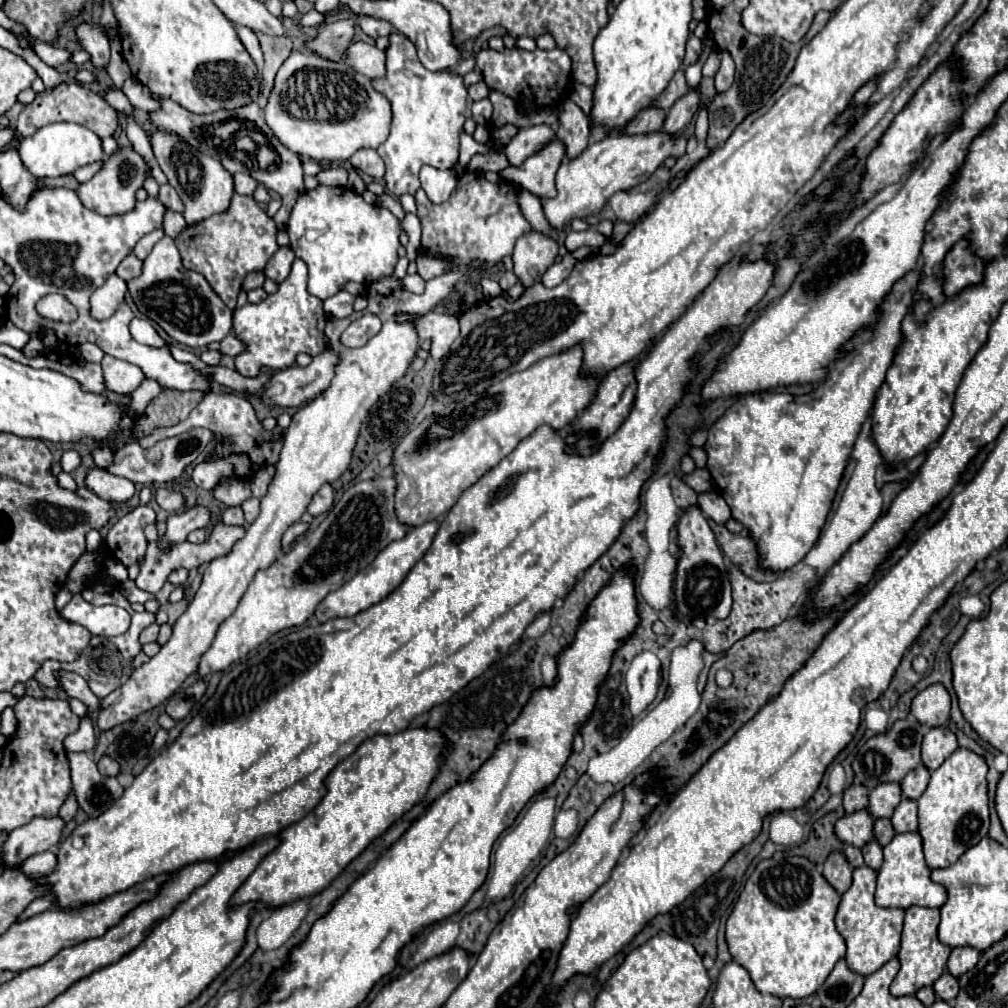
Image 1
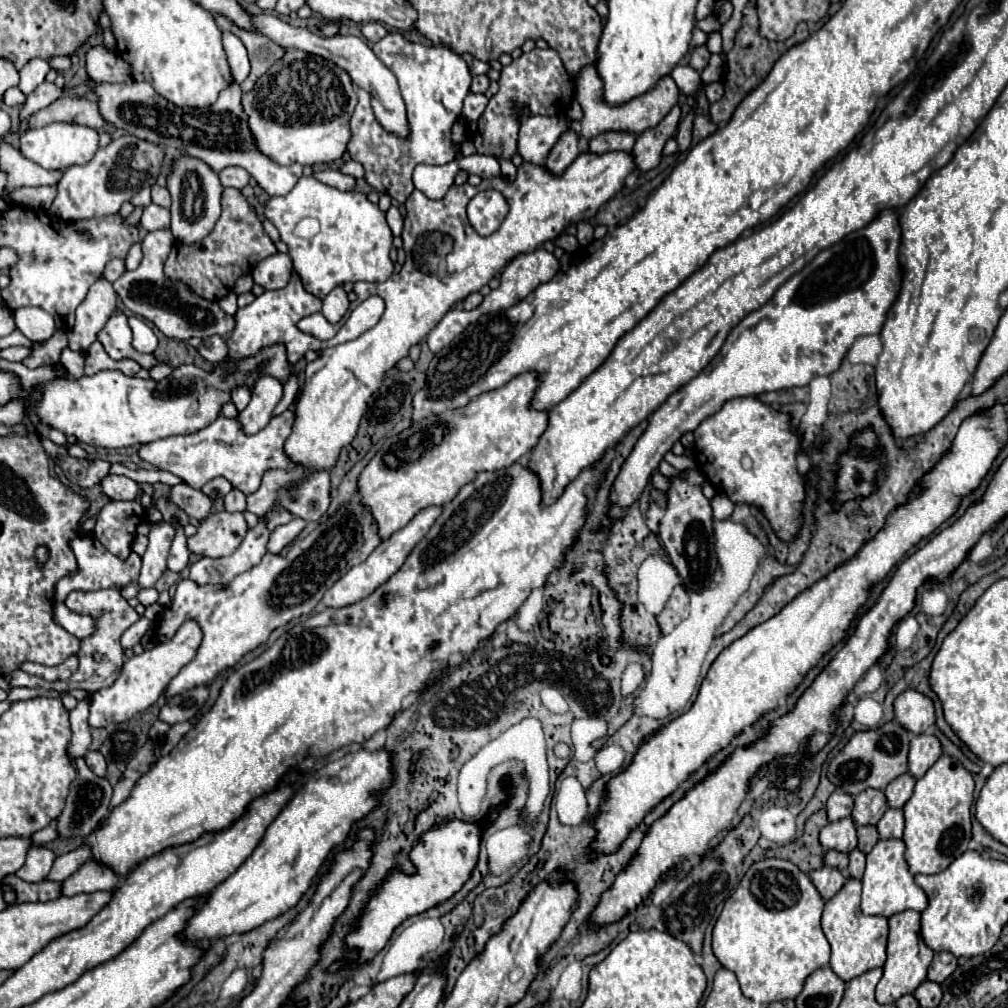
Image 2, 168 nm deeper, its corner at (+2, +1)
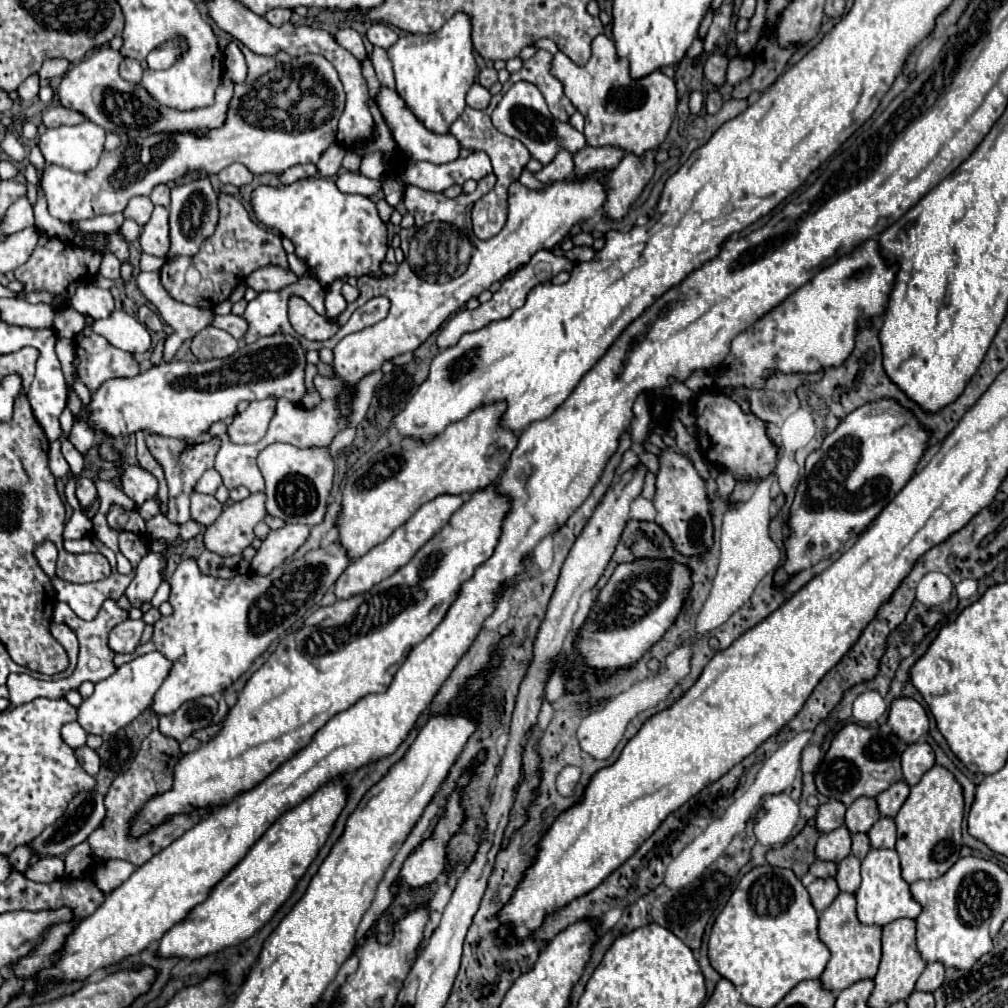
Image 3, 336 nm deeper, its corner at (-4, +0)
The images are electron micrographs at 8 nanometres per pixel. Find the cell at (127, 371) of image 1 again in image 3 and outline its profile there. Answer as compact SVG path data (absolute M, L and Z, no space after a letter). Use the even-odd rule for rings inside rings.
M84 328L74 338L74 346L80 356L78 378L90 392L114 376L136 376L140 372L140 364L130 352L114 348L104 336L94 334L90 328Z

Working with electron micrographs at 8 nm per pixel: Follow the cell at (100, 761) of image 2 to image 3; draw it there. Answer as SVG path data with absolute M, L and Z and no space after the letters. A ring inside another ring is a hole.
M82 746L82 748L74 750L74 752L76 752L76 758L78 758L80 766L82 766L90 776L96 776L98 770L100 770L100 758L98 758L98 754L96 754L92 748L88 748L88 746Z

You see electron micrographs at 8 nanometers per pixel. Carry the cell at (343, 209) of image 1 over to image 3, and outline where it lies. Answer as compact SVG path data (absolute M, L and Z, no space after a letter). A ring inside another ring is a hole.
M304 178L290 186L258 186L252 192L252 208L256 218L276 230L280 236L292 240L296 248L296 256L306 262L310 276L316 278L324 288L328 288L334 280L346 280L350 276L386 276L382 272L382 262L386 260L388 250L388 228L386 222L380 218L376 204L358 194L344 194L338 190L336 182L332 178Z

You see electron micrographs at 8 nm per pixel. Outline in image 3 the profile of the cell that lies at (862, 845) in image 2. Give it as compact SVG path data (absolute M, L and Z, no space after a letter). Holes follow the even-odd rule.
M854 834L852 836L852 854L856 858L864 860L868 852L870 852L870 838L868 838L868 834Z

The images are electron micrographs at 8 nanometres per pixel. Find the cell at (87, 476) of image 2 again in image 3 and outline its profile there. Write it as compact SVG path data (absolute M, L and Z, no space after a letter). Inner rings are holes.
M88 476L78 478L76 496L78 496L80 504L82 504L84 508L88 508L88 506L92 504L92 500L96 498L96 486L94 486L94 480L92 480L92 478L88 478Z

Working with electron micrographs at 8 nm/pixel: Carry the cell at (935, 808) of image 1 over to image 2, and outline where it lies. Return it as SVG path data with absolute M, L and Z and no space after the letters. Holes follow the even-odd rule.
M942 755L926 771L926 775L916 781L912 797L902 807L906 823L902 835L902 841L906 845L904 859L912 875L940 873L968 849L972 827L970 807L974 801L972 793L974 793L972 775L948 755Z

